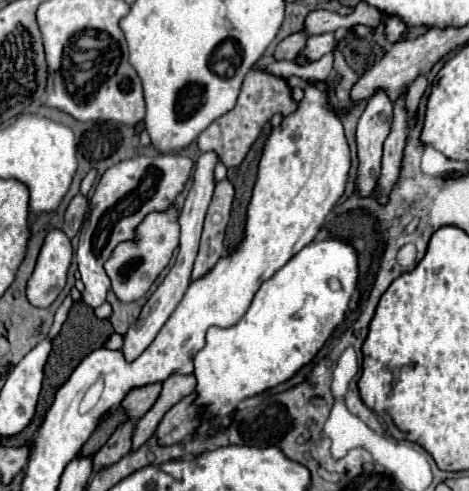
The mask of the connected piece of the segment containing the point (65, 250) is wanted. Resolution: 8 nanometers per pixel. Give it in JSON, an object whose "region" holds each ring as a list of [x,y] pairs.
{"region":[[[52,229],[40,249],[36,269],[28,281],[28,299],[36,307],[48,307],[66,285],[66,273],[72,263],[72,243],[60,229]]]}

